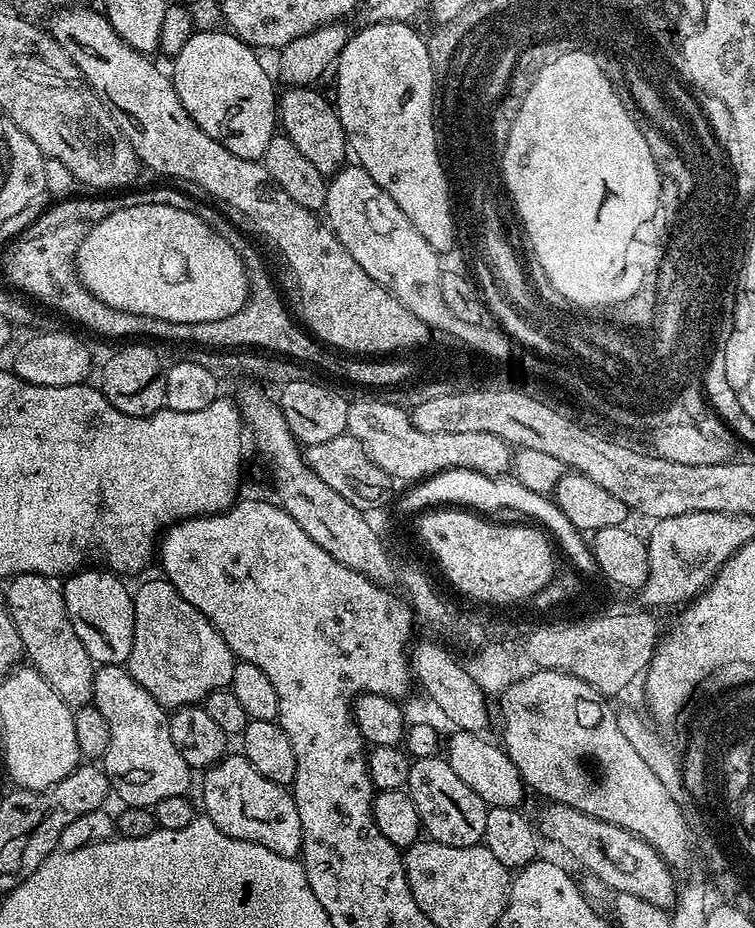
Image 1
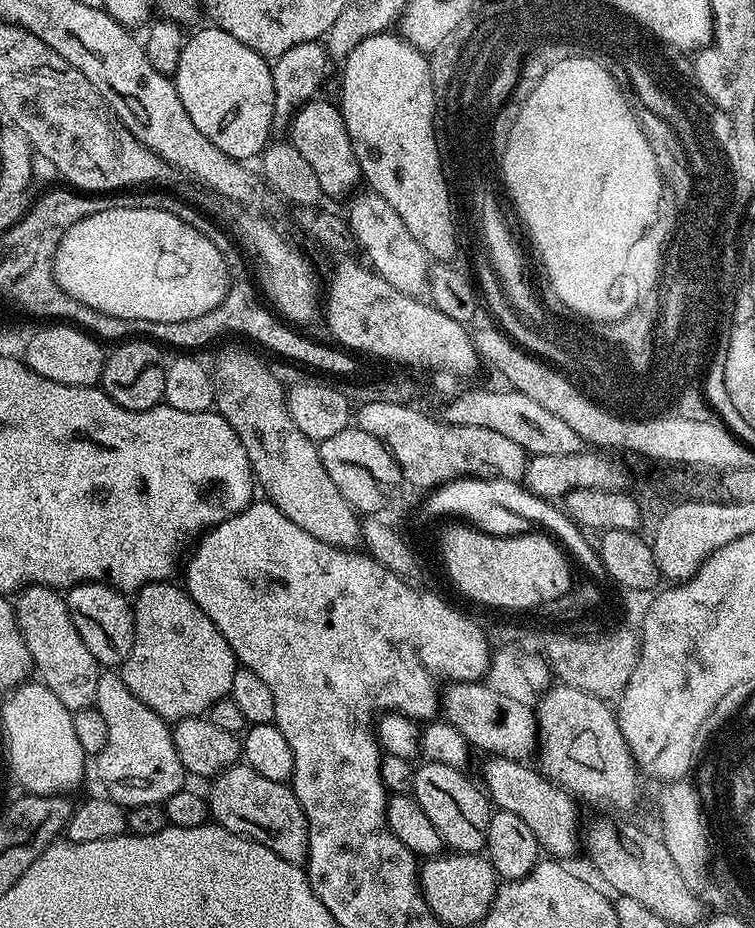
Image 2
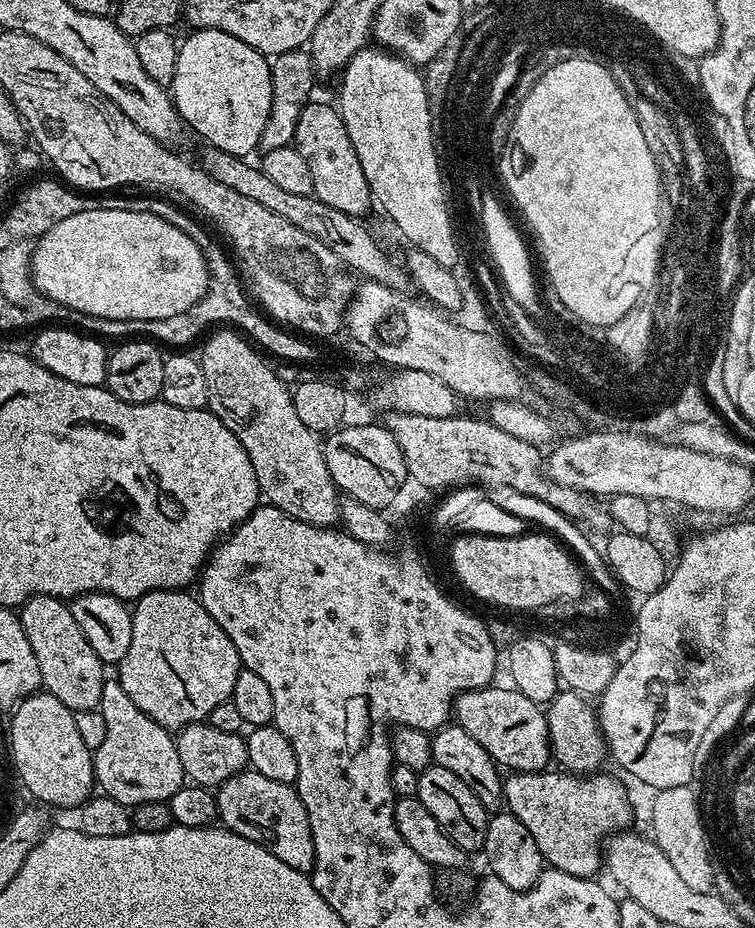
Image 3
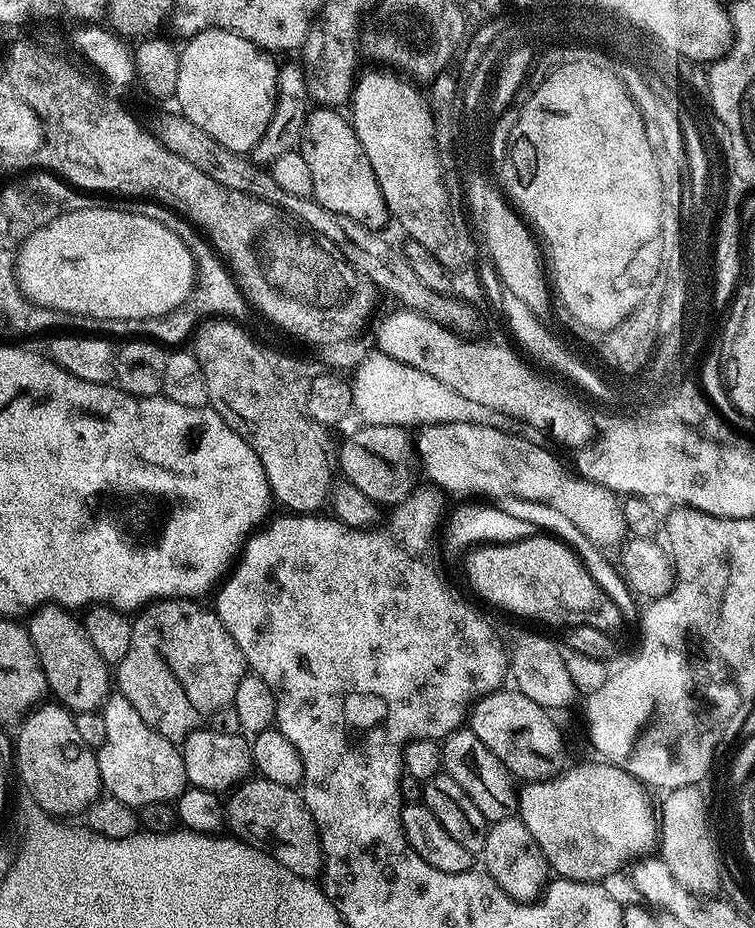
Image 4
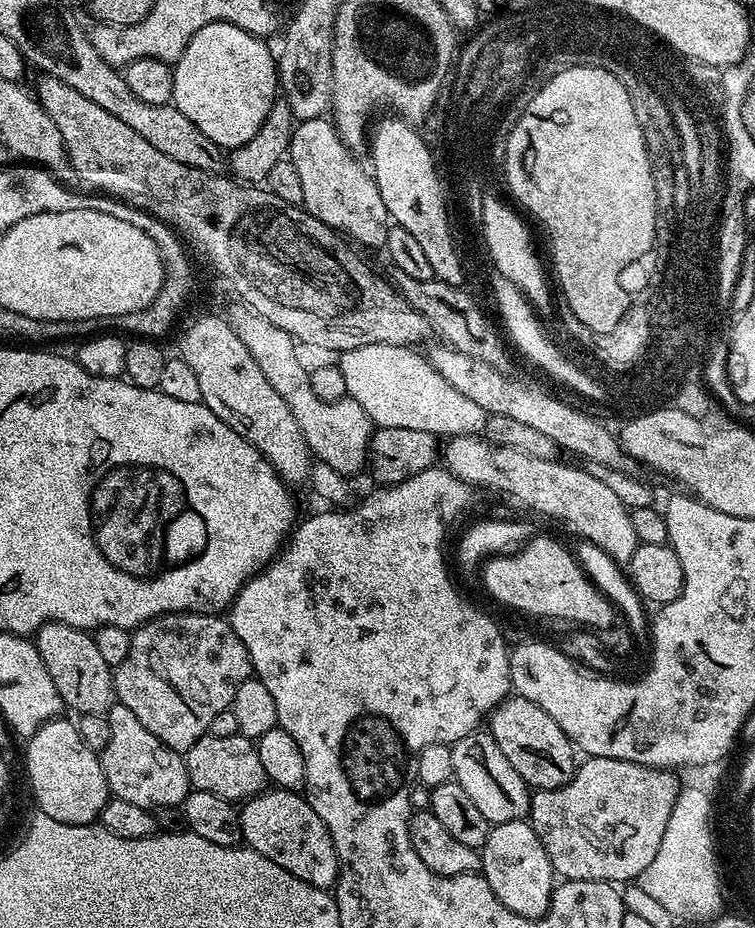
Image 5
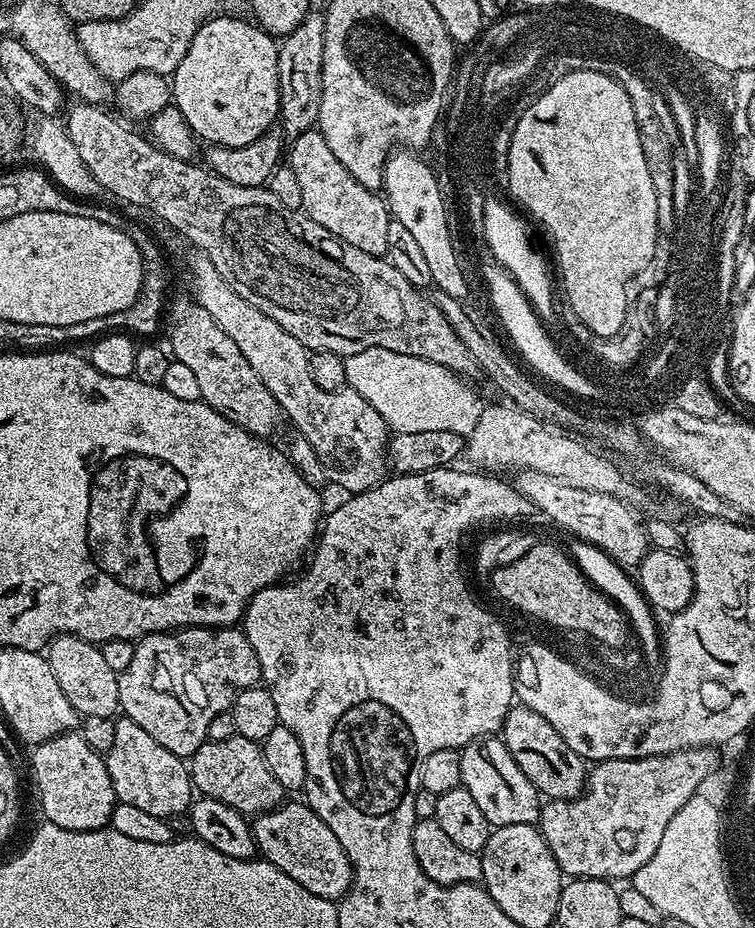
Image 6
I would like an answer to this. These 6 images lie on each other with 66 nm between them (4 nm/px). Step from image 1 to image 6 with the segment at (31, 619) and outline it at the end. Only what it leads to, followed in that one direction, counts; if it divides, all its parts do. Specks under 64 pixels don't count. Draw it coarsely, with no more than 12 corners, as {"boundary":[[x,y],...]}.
{"boundary":[[69,632],[46,649],[81,717],[120,712],[118,674],[99,647]]}

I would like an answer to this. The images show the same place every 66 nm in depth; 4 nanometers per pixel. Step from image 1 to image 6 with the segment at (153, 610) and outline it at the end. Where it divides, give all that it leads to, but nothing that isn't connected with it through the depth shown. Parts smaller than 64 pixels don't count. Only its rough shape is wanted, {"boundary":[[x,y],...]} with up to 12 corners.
{"boundary":[[236,626],[135,641],[120,712],[192,757],[261,683]]}

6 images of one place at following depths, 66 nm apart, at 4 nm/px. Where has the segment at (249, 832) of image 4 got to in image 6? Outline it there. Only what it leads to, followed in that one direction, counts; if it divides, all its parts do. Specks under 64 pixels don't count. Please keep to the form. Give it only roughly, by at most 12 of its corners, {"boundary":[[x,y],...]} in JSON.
{"boundary":[[307,803],[251,821],[257,853],[339,901],[352,863]]}

